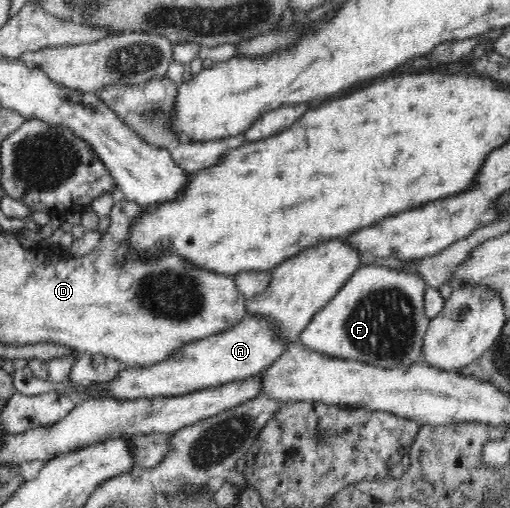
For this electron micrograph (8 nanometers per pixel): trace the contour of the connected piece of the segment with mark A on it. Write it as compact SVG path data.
M245 316L238 324L218 334L181 343L167 359L152 363L147 367L126 367L110 380L108 384L86 388L84 392L96 398L112 398L112 401L135 401L154 397L176 397L195 393L202 388L228 384L247 379L266 371L287 349L290 342L277 340L269 321L258 316Z

